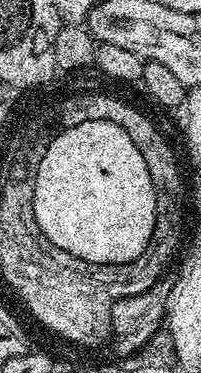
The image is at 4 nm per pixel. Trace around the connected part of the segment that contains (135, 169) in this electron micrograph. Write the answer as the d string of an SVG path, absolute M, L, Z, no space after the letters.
M86 121L81 125L74 125L63 132L56 134L49 142L44 151L40 164L36 168L35 180L33 182L33 214L40 227L41 233L62 250L69 251L70 254L84 259L88 263L98 263L103 266L115 266L117 264L128 264L136 261L146 250L147 244L151 240L154 231L155 218L155 198L153 183L150 182L150 171L147 170L146 161L138 152L133 142L130 142L129 135L122 127L116 126L114 122L108 121Z

